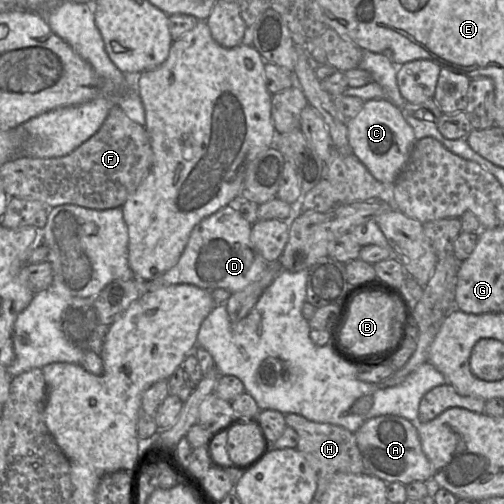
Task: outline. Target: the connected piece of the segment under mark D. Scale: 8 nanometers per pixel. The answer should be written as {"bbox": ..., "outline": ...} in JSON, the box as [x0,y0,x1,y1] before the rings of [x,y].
{"bbox":[142,205,268,294],"outline":[[[227,205],[202,219],[191,231],[178,262],[161,276],[142,281],[147,289],[173,284],[190,284],[207,290],[222,288],[231,294],[254,282],[268,263],[254,251],[251,240],[252,224],[245,220],[235,206]]]}

